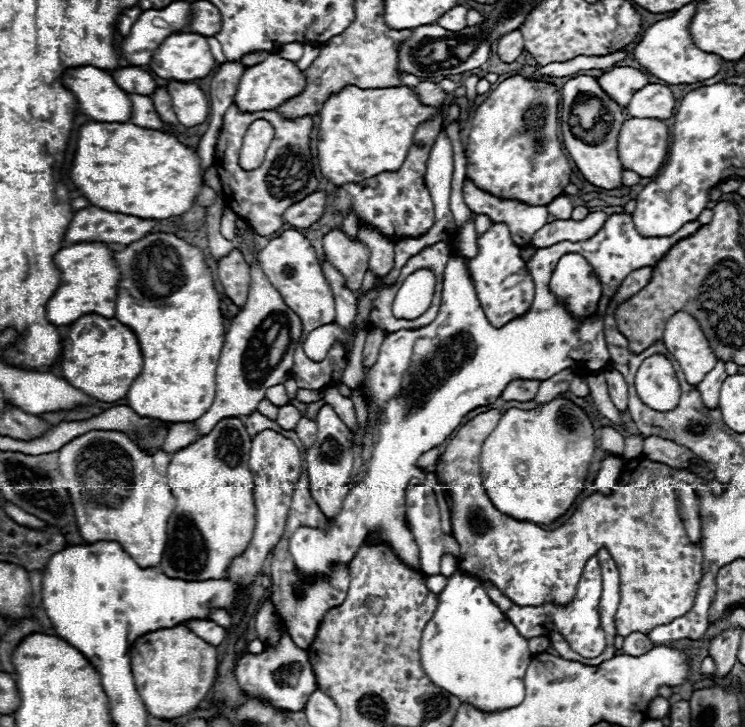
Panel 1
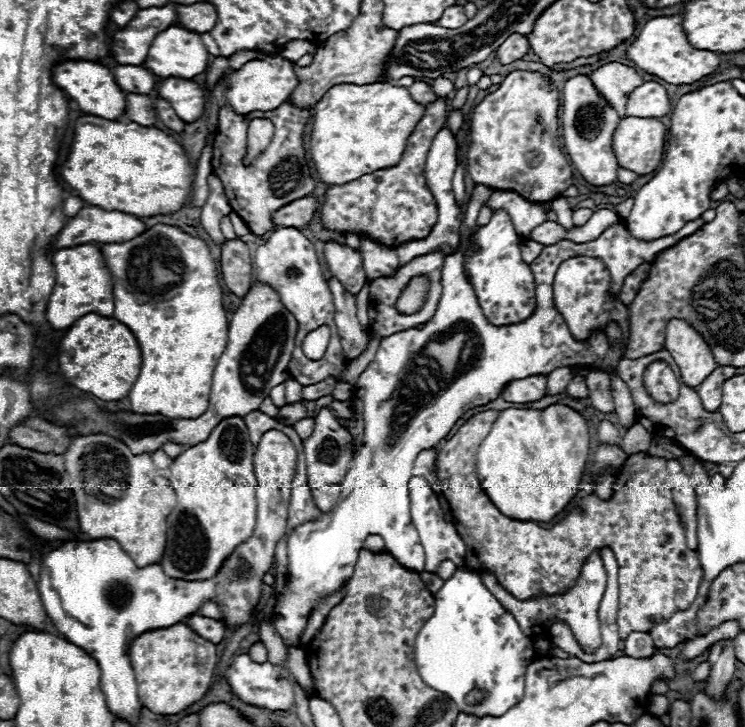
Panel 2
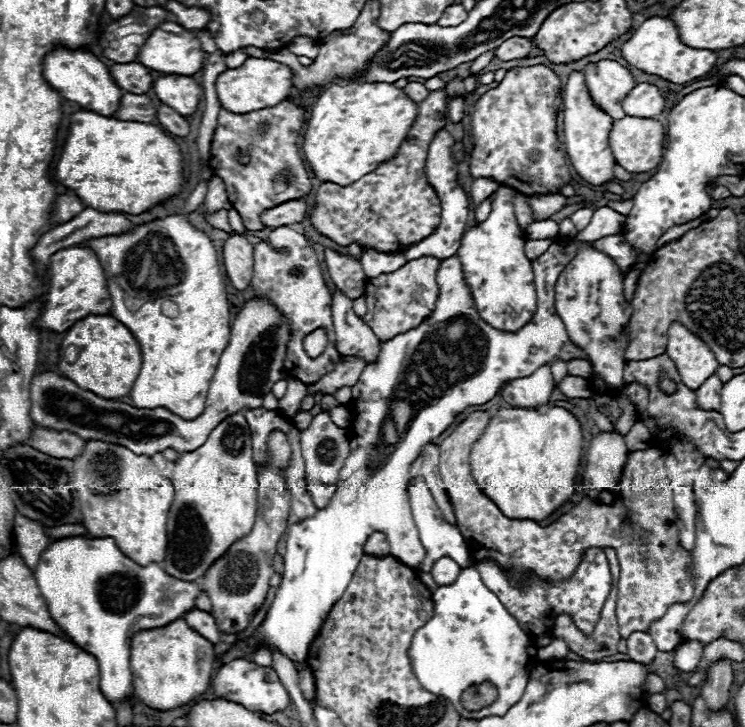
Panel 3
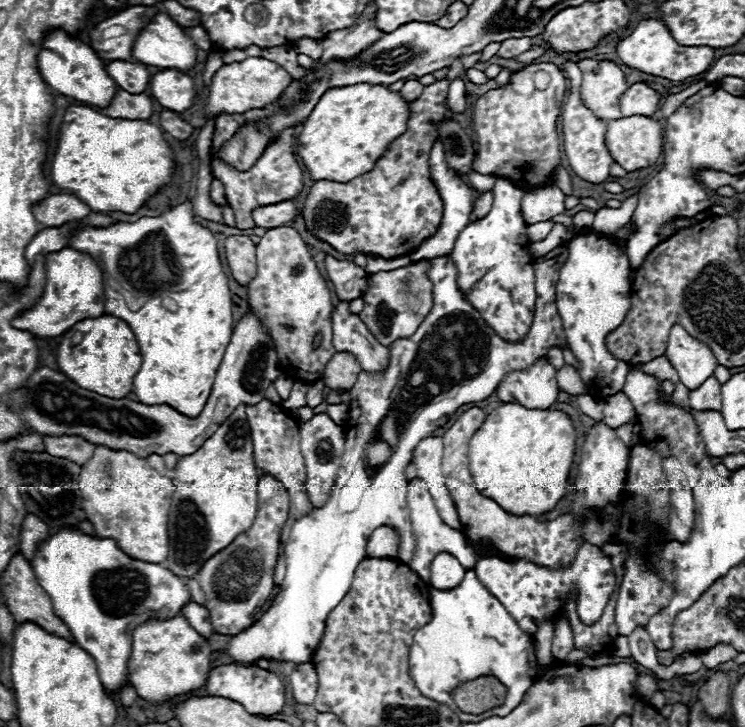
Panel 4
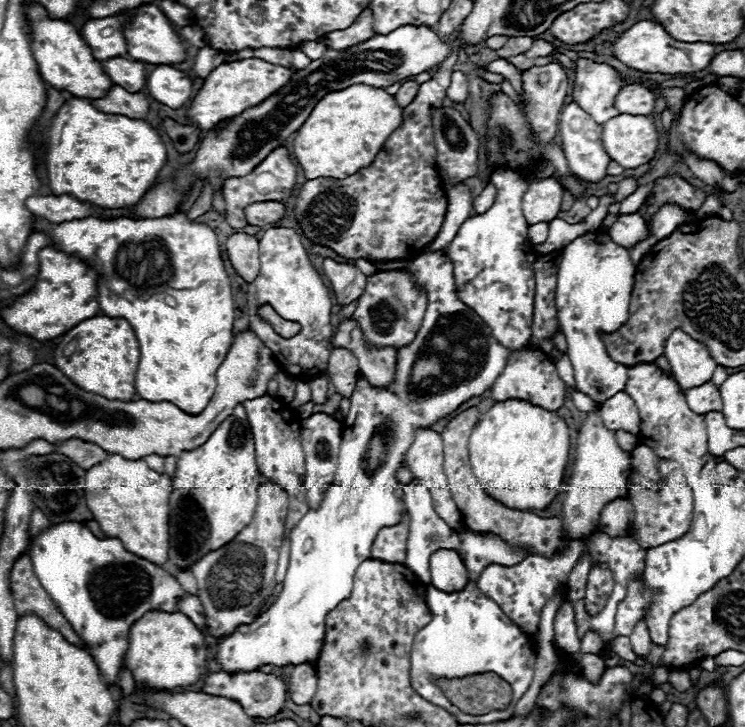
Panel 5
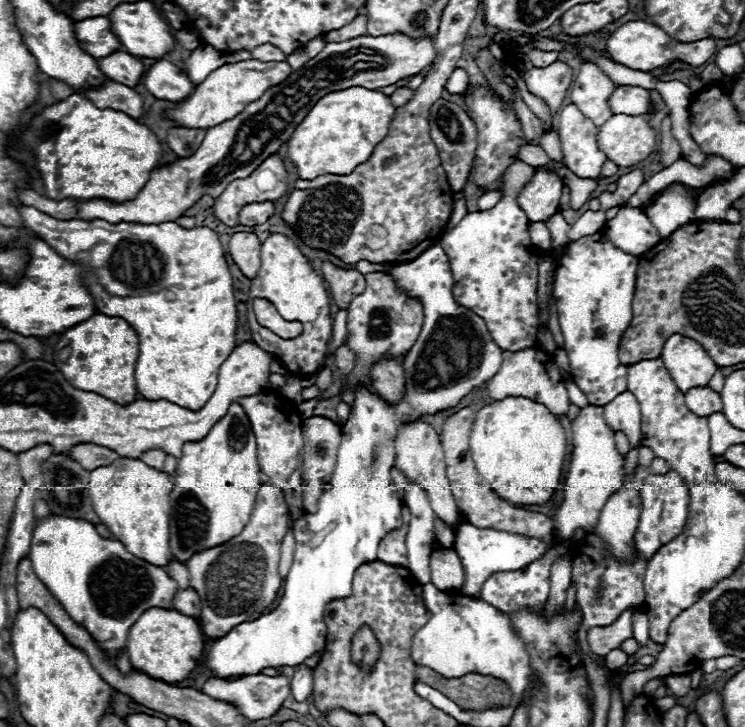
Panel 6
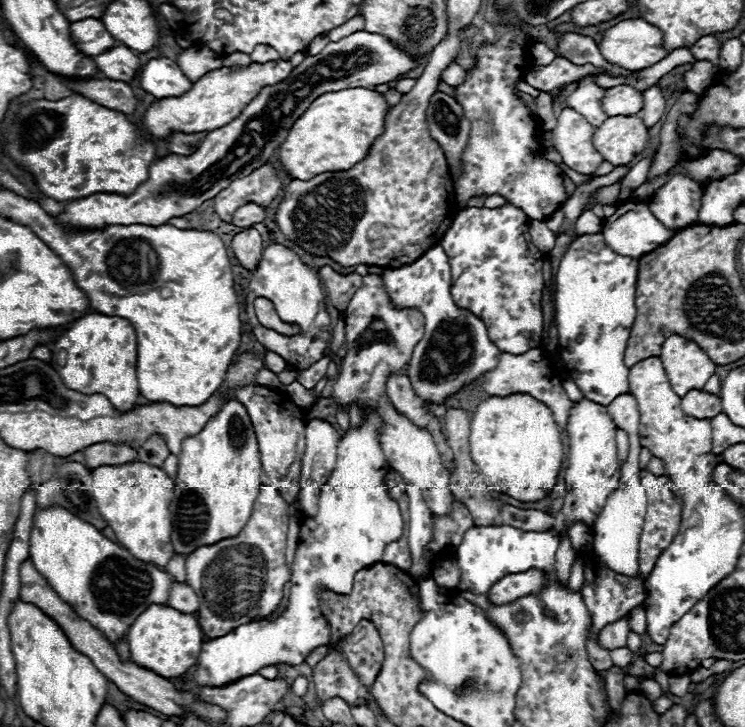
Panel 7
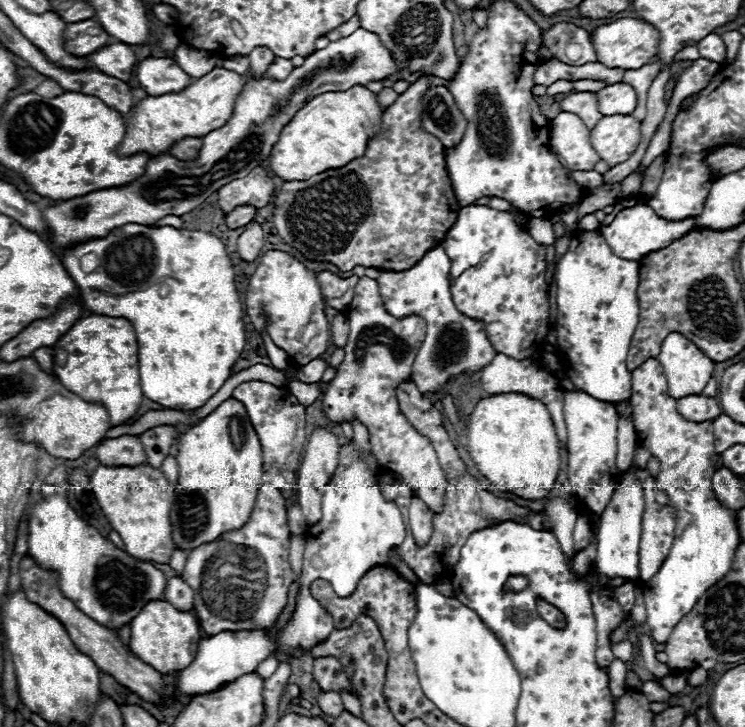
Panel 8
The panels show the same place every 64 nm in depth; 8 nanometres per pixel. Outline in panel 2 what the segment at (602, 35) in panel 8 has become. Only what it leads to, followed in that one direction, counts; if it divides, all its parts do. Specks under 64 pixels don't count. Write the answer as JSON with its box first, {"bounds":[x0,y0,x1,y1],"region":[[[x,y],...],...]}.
{"bounds":[628,12,720,84],"region":[[[684,12],[674,14],[674,16],[664,16],[664,18],[650,20],[640,30],[640,34],[632,42],[632,46],[628,48],[628,58],[640,70],[644,70],[648,74],[654,74],[654,76],[666,80],[668,84],[694,84],[694,82],[710,76],[720,64],[716,52],[696,50],[688,42],[688,38],[684,34],[684,28],[682,28],[682,16],[684,16]]]}

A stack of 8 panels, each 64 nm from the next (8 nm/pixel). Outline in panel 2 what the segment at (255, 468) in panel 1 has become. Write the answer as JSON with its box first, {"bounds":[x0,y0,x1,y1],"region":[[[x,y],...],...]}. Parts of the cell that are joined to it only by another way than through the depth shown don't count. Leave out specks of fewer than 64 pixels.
{"bounds":[216,430,298,626],"region":[[[268,430],[262,434],[260,442],[256,444],[254,450],[254,476],[256,476],[256,502],[258,502],[258,520],[254,534],[250,540],[242,546],[238,546],[230,558],[222,564],[218,576],[218,600],[216,604],[224,612],[224,624],[226,626],[240,626],[248,622],[254,606],[258,604],[260,598],[260,586],[262,586],[262,576],[270,570],[272,560],[274,560],[274,548],[278,540],[286,534],[286,520],[288,520],[288,502],[290,502],[290,484],[296,474],[296,464],[298,464],[298,454],[292,444],[292,440],[278,432],[278,430]]]}

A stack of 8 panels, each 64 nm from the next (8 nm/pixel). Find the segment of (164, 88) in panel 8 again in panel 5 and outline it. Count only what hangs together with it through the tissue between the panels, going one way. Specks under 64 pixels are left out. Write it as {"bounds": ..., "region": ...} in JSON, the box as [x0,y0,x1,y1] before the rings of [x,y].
{"bounds":[146,66,192,110],"region":[[[156,66],[148,76],[146,88],[150,96],[174,110],[182,108],[192,98],[192,78],[172,66]]]}

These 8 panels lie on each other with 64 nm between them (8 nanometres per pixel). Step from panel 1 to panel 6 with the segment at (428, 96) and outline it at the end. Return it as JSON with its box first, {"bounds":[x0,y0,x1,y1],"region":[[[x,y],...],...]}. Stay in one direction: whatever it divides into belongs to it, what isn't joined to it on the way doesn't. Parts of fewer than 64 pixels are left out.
{"bounds":[390,86,414,108],"region":[[[402,86],[402,88],[398,88],[398,90],[390,96],[390,100],[392,100],[392,104],[394,104],[396,108],[400,108],[400,106],[408,104],[408,102],[412,100],[412,96],[414,96],[414,90],[410,90],[410,88]]]}

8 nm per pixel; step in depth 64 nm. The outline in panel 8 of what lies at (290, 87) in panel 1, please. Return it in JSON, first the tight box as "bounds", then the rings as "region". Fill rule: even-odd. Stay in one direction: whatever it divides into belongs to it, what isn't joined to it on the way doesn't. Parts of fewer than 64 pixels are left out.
{"bounds":[120,58,292,156],"region":[[[276,58],[268,70],[262,74],[262,78],[270,78],[270,80],[284,80],[290,72],[292,72],[292,62],[288,58]],[[214,68],[178,94],[148,96],[138,106],[134,106],[130,114],[126,114],[128,134],[120,146],[120,154],[130,156],[134,152],[148,152],[158,156],[182,136],[206,136],[208,132],[224,126],[230,120],[236,100],[250,78],[254,76],[240,76],[234,70]]]}

